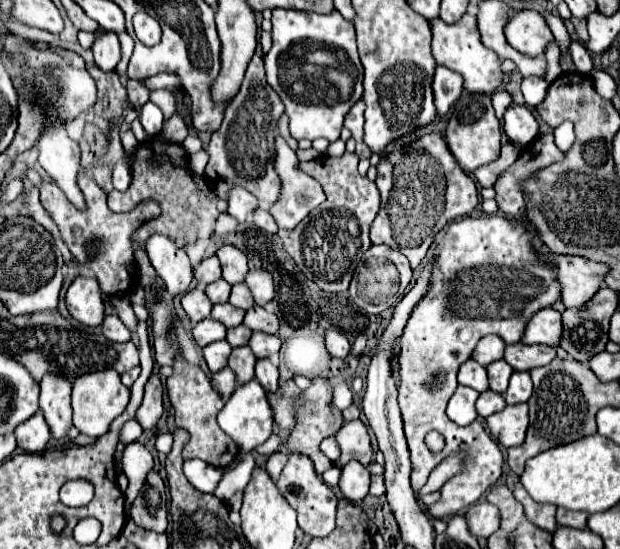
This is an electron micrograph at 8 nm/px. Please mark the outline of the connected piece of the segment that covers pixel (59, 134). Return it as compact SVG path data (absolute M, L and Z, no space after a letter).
M55 120L47 128L43 128L37 148L41 168L57 182L67 200L83 210L85 200L79 186L75 184L79 172L79 146L67 136L61 120Z

